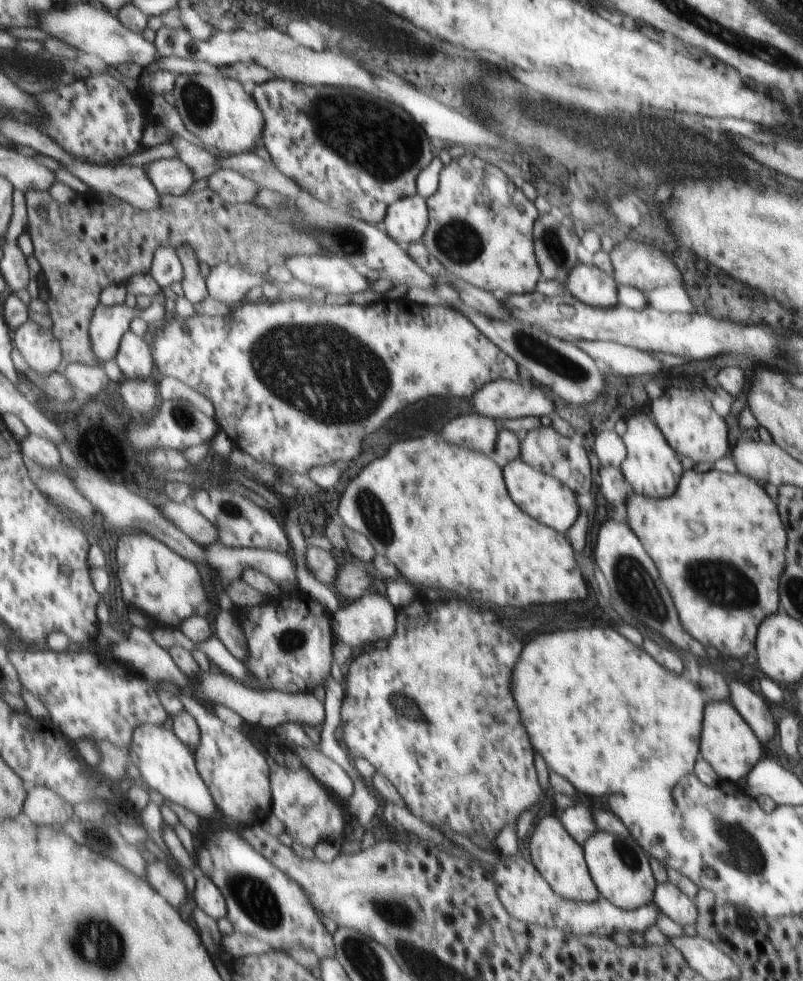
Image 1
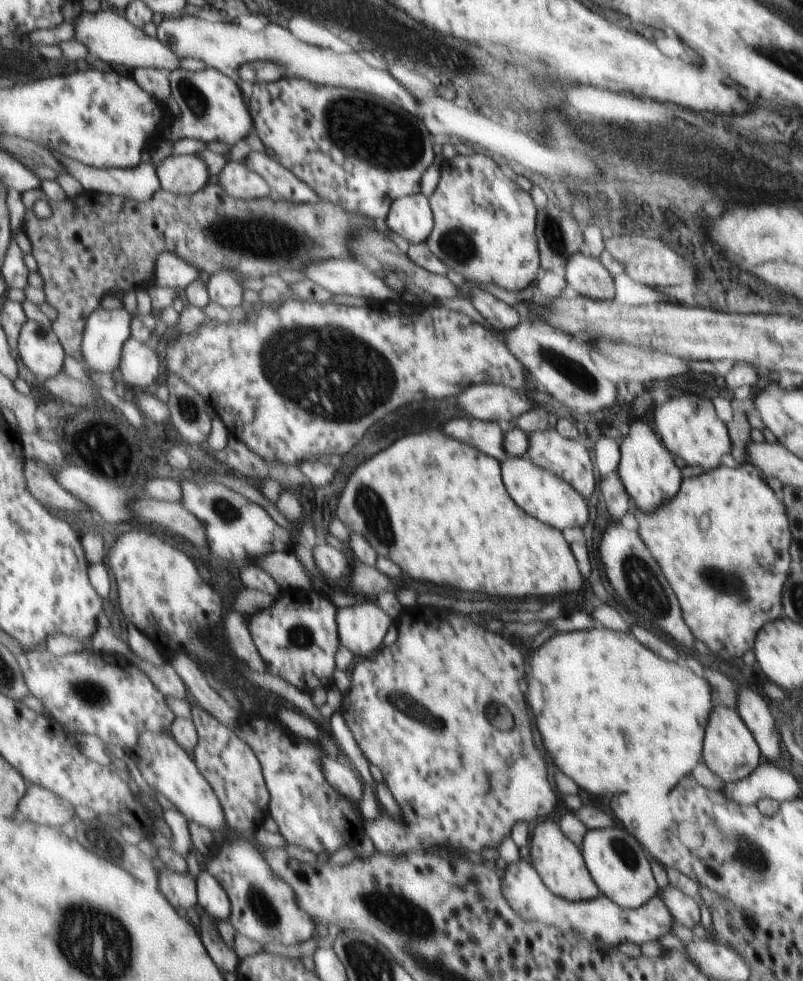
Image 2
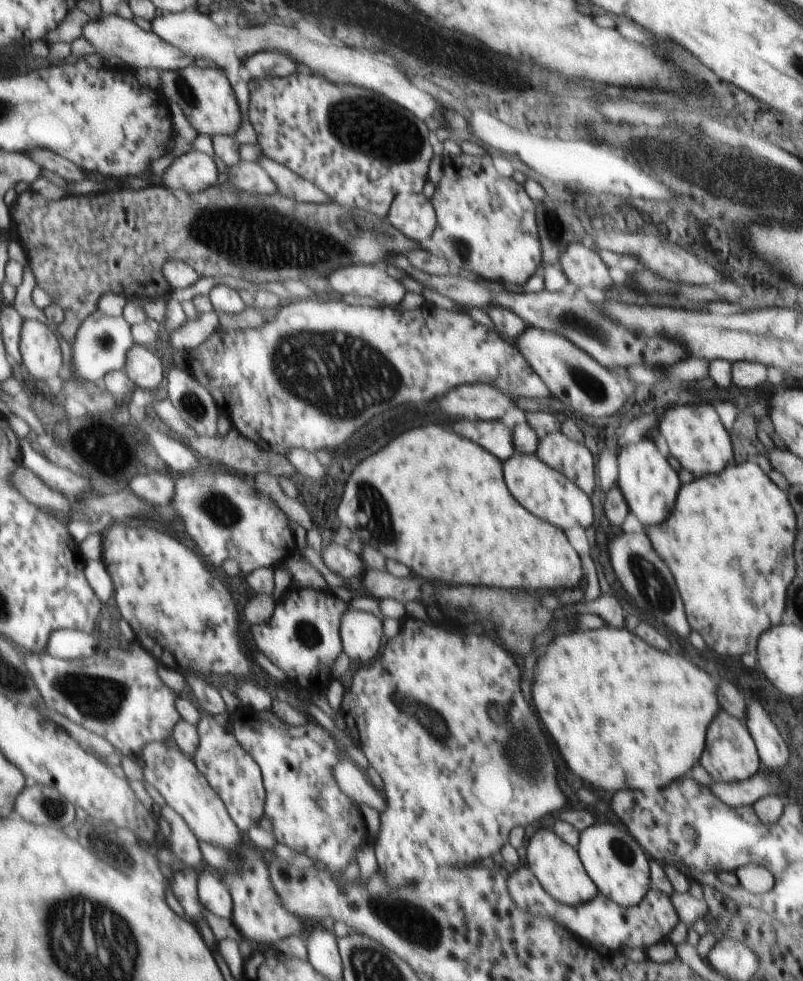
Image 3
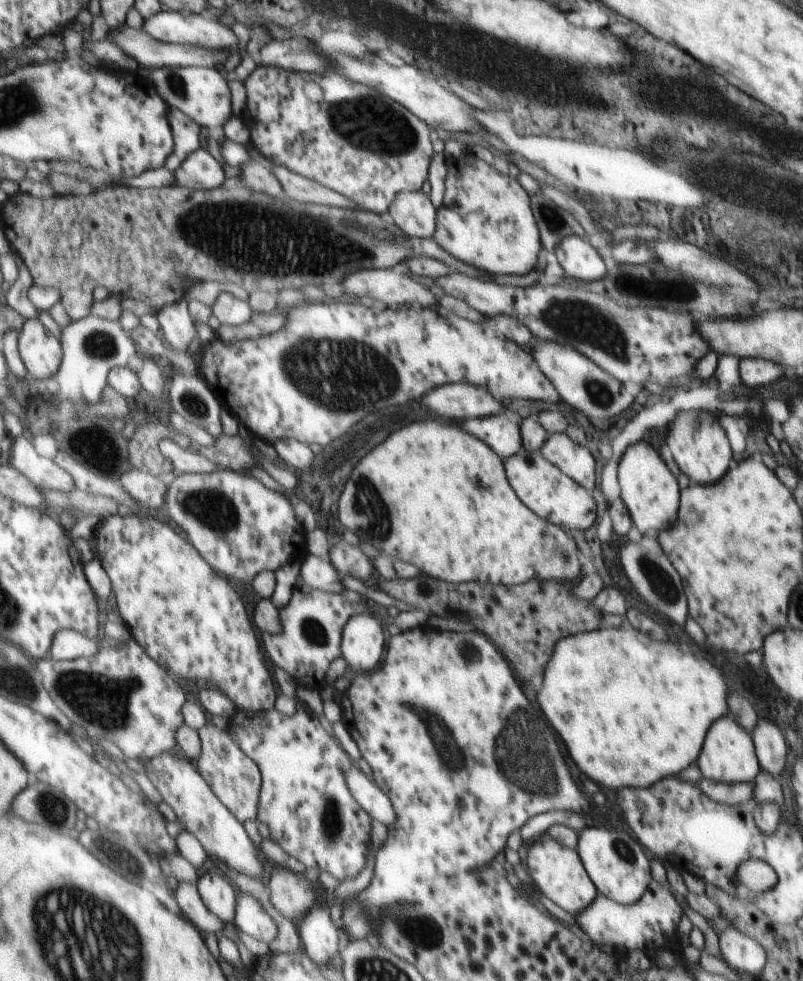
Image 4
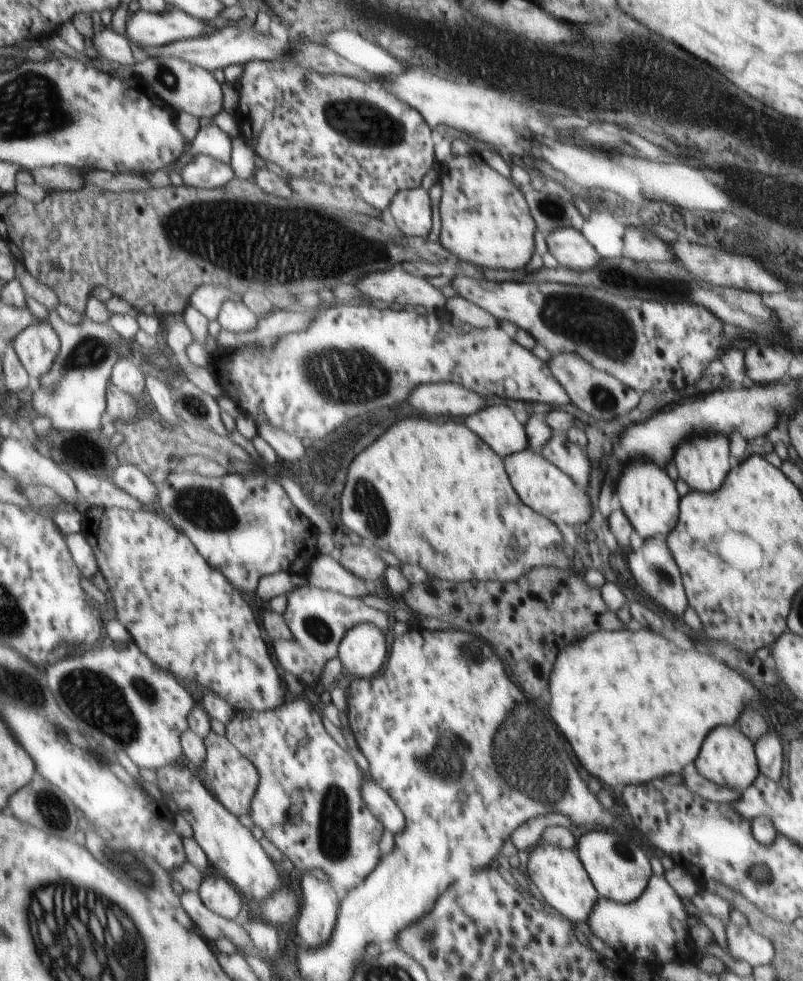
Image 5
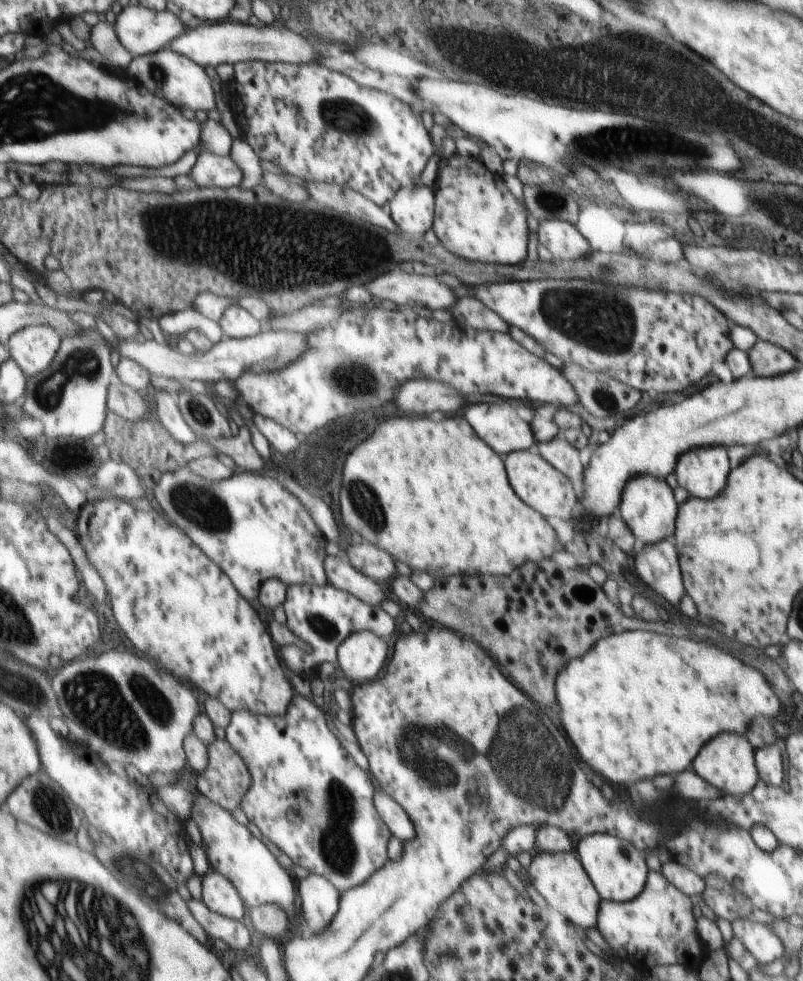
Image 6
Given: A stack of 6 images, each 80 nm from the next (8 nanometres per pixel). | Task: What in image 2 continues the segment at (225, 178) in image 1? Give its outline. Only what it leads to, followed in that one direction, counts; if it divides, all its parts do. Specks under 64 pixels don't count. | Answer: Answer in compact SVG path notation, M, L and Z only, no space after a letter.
M227 162L218 175L218 183L235 200L257 200L271 197L272 188L267 181L251 170L246 162Z

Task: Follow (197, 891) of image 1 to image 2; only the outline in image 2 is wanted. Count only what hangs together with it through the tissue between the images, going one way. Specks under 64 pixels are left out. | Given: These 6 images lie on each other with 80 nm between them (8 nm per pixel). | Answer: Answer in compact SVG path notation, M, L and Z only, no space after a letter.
M205 869L200 872L196 881L198 908L209 913L215 920L230 920L232 902L224 885Z

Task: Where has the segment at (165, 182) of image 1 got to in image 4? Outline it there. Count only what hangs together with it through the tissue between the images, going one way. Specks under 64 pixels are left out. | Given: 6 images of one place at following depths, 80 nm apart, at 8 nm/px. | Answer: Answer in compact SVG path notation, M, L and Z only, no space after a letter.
M203 148L192 152L174 173L179 186L193 190L214 189L225 182L223 165Z

